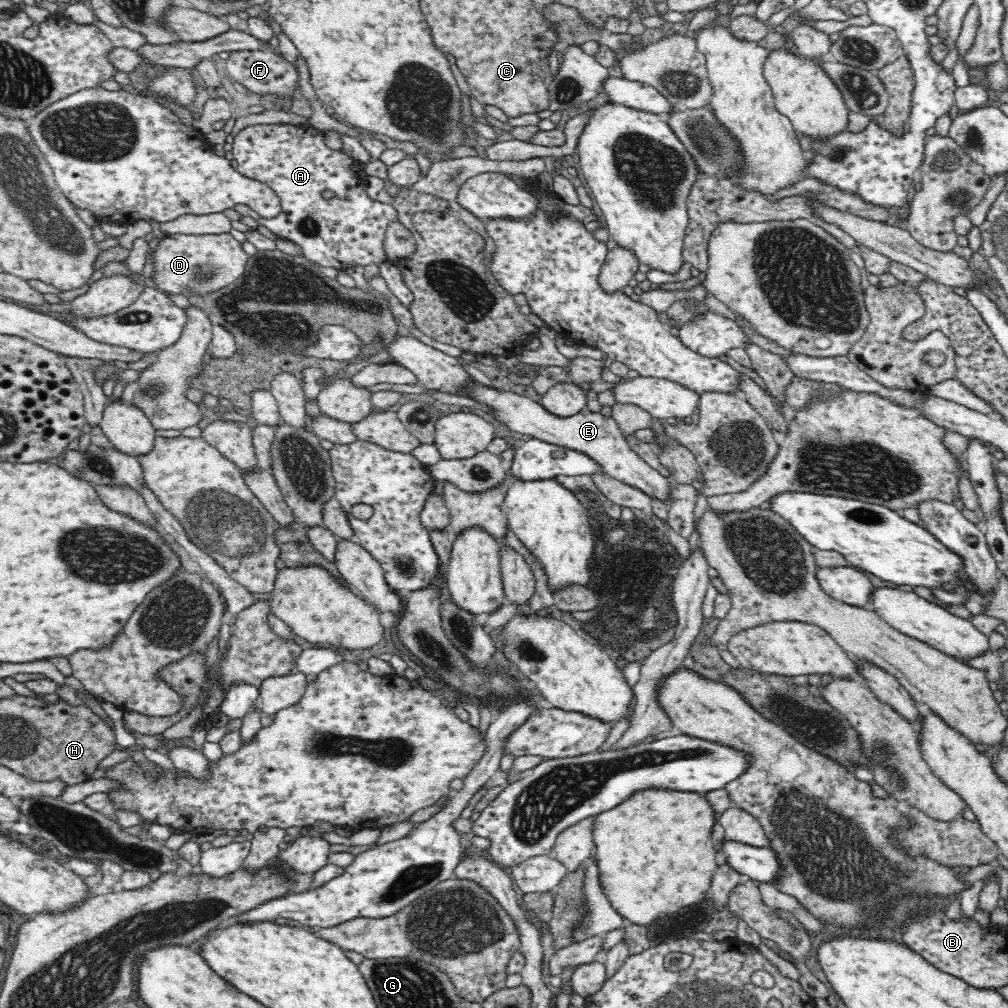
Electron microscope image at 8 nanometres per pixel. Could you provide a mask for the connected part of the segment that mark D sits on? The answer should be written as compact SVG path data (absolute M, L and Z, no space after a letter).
M230 233L222 234L169 234L163 238L153 258L158 289L182 295L187 289L196 293L210 293L229 286L245 273L249 254Z

